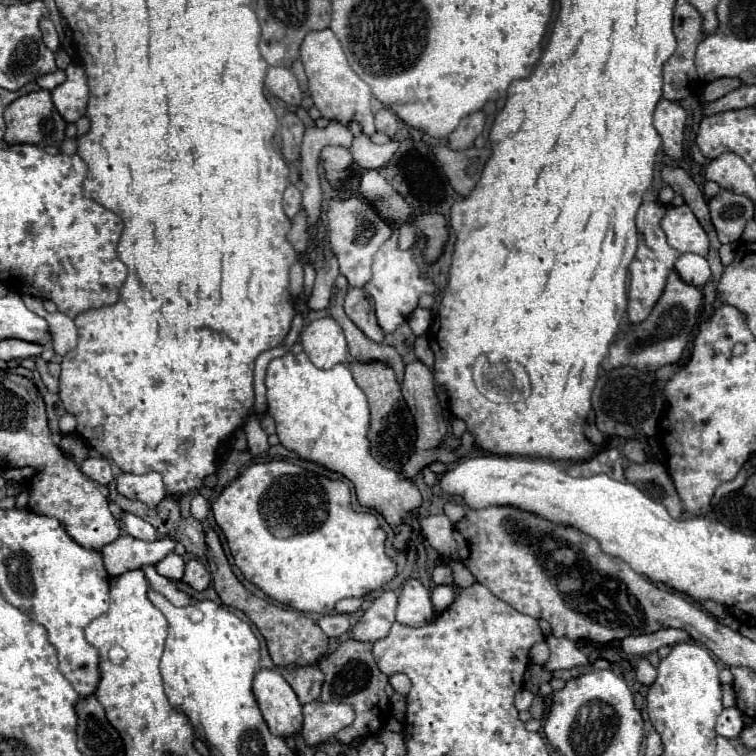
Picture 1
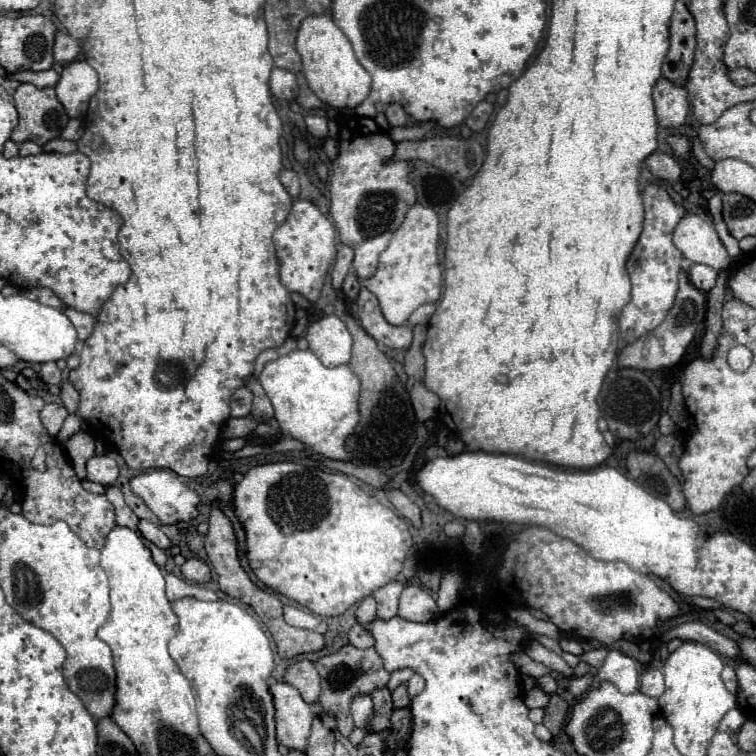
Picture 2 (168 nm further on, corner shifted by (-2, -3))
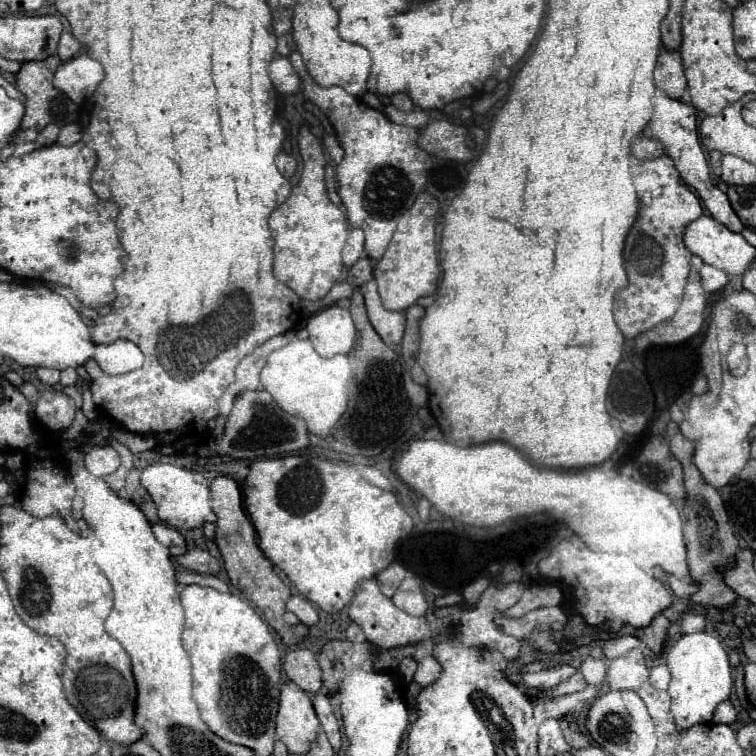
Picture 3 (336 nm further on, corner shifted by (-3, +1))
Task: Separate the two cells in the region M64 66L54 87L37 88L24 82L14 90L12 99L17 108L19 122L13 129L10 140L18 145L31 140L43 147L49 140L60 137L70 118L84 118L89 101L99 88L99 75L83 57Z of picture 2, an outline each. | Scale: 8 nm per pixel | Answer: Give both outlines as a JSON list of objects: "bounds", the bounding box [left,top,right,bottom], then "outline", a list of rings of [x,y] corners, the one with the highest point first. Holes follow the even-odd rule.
[{"bounds":[54,57,99,119],"outline":[[[83,57],[64,66],[54,86],[57,99],[70,118],[83,119],[91,97],[99,88],[99,75]]]},{"bounds":[10,82,70,147],"outline":[[[27,82],[20,85],[12,94],[19,115],[19,122],[13,129],[10,140],[18,145],[31,140],[43,147],[49,140],[60,137],[70,117],[67,115],[63,104],[57,99],[55,87],[37,88],[37,86]]]}]

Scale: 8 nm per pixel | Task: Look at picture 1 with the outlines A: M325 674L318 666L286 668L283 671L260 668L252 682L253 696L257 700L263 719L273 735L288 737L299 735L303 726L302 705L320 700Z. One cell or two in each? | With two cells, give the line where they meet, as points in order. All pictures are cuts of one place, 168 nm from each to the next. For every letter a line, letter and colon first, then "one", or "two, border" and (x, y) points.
A: two, border (283, 671), (284, 680), (296, 694), (297, 700), (301, 705)

